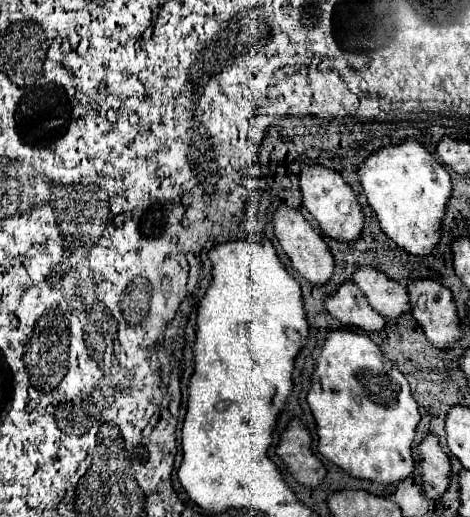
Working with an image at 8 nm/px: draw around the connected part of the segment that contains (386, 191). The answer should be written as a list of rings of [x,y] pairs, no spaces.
[[[415,140],[383,146],[359,162],[355,176],[365,190],[367,204],[377,214],[381,230],[411,254],[431,254],[439,242],[439,224],[451,196],[451,178],[443,164]]]

